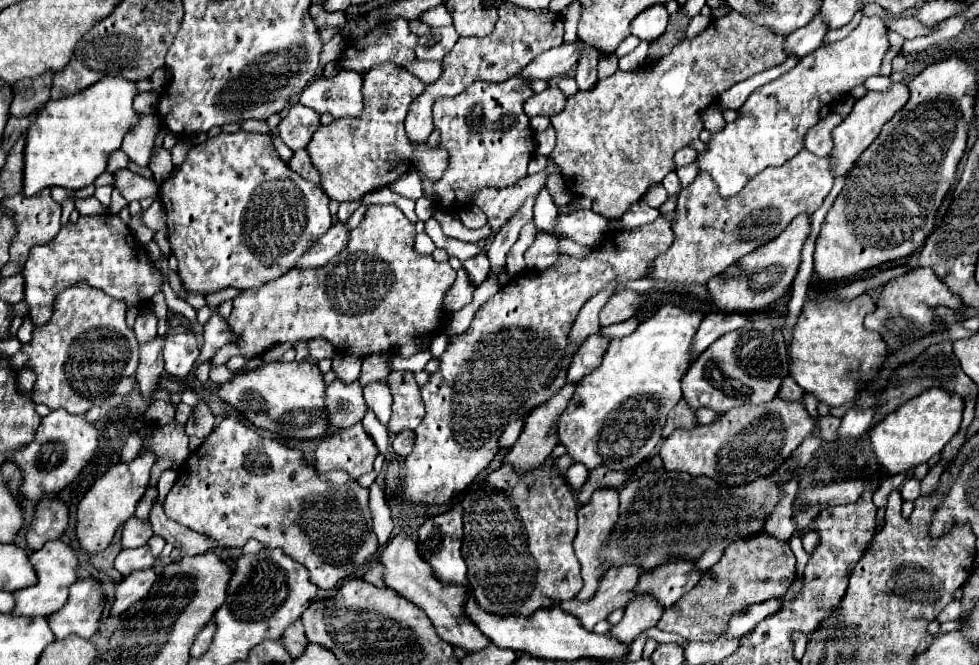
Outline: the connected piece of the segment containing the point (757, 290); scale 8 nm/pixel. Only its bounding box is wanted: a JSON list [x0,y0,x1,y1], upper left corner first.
[708,215,810,311]

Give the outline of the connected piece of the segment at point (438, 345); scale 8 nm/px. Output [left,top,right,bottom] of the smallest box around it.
[430,332,448,359]

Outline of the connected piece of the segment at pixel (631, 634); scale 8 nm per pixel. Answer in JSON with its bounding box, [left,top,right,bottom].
[610,597,662,645]

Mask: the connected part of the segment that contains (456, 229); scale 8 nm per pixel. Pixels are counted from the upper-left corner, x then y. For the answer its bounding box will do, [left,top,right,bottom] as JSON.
[434,209,492,243]

